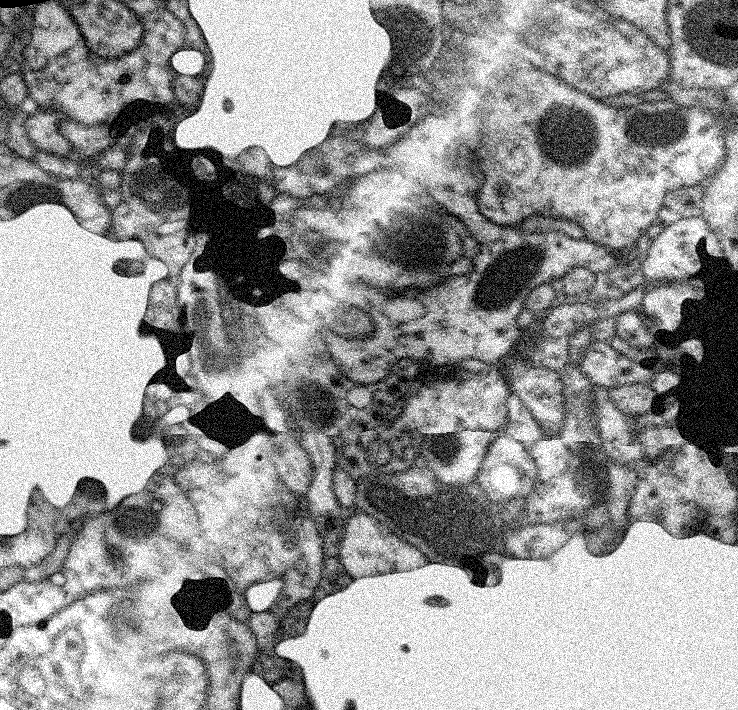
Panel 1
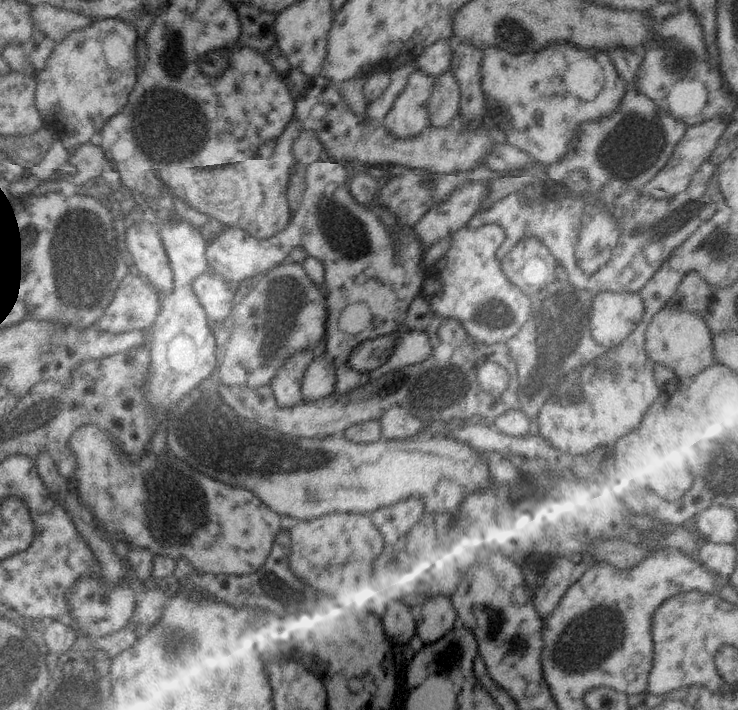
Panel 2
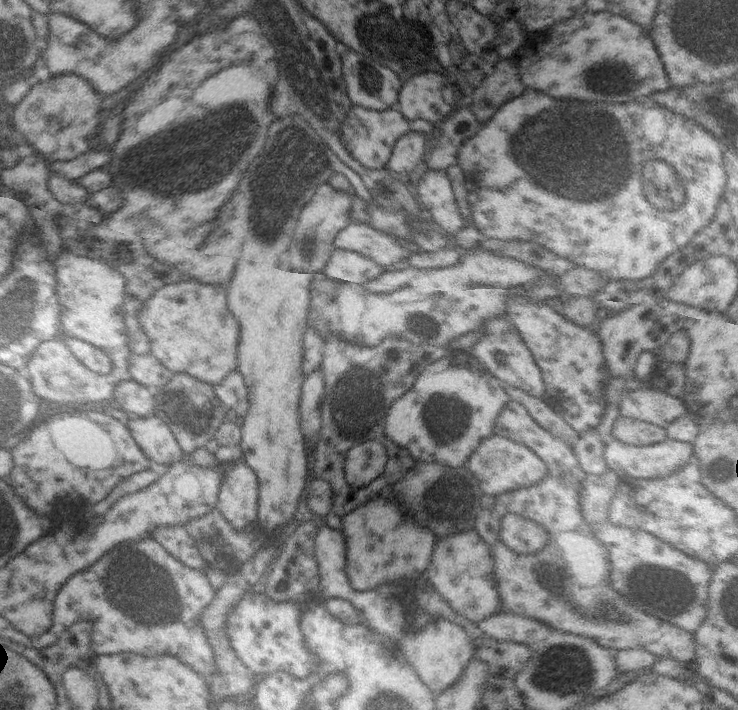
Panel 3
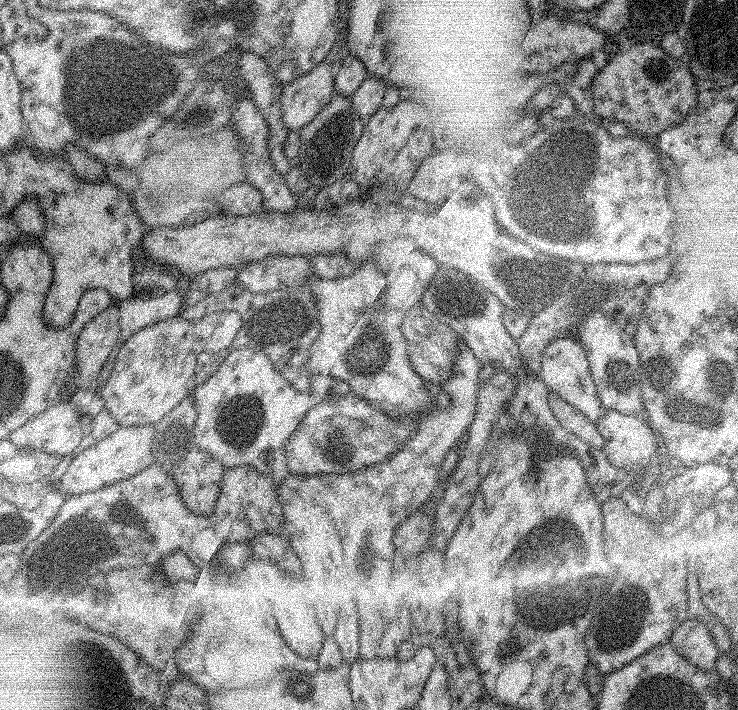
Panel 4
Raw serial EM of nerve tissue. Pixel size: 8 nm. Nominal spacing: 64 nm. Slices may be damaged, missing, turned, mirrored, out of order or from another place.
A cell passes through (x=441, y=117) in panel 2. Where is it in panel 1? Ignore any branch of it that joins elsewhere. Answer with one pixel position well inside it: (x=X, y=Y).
(x=636, y=401)

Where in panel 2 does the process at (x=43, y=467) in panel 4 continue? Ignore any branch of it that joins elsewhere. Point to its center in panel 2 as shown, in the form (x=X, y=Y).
(x=732, y=350)

